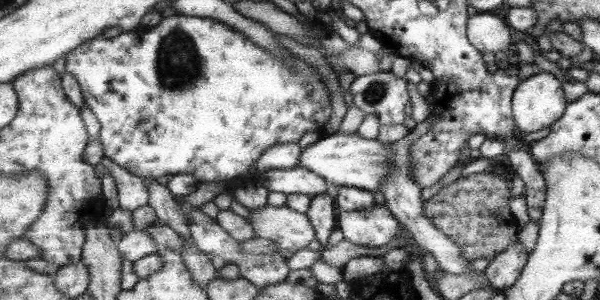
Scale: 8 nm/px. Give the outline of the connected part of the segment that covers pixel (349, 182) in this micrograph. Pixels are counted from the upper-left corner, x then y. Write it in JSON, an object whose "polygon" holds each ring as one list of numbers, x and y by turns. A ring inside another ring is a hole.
{"polygon":[[336,132,331,135,323,133,317,141,301,149,298,165,322,176,327,184,377,191,379,185,386,180,388,172,392,170,390,158,392,152,387,148,387,144,377,139,362,138,357,132,353,134]]}

